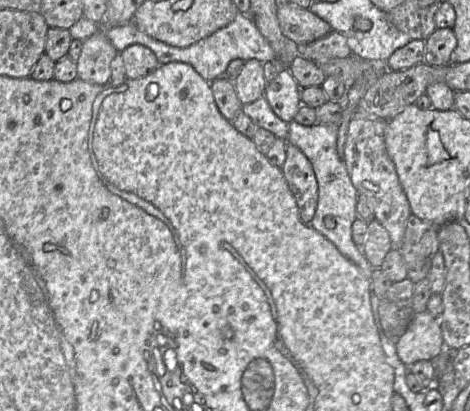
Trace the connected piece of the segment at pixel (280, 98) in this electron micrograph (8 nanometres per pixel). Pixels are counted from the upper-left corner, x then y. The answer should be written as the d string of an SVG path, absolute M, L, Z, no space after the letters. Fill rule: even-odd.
M281 67L275 79L266 85L264 97L283 121L293 121L301 106L301 88L287 67Z

